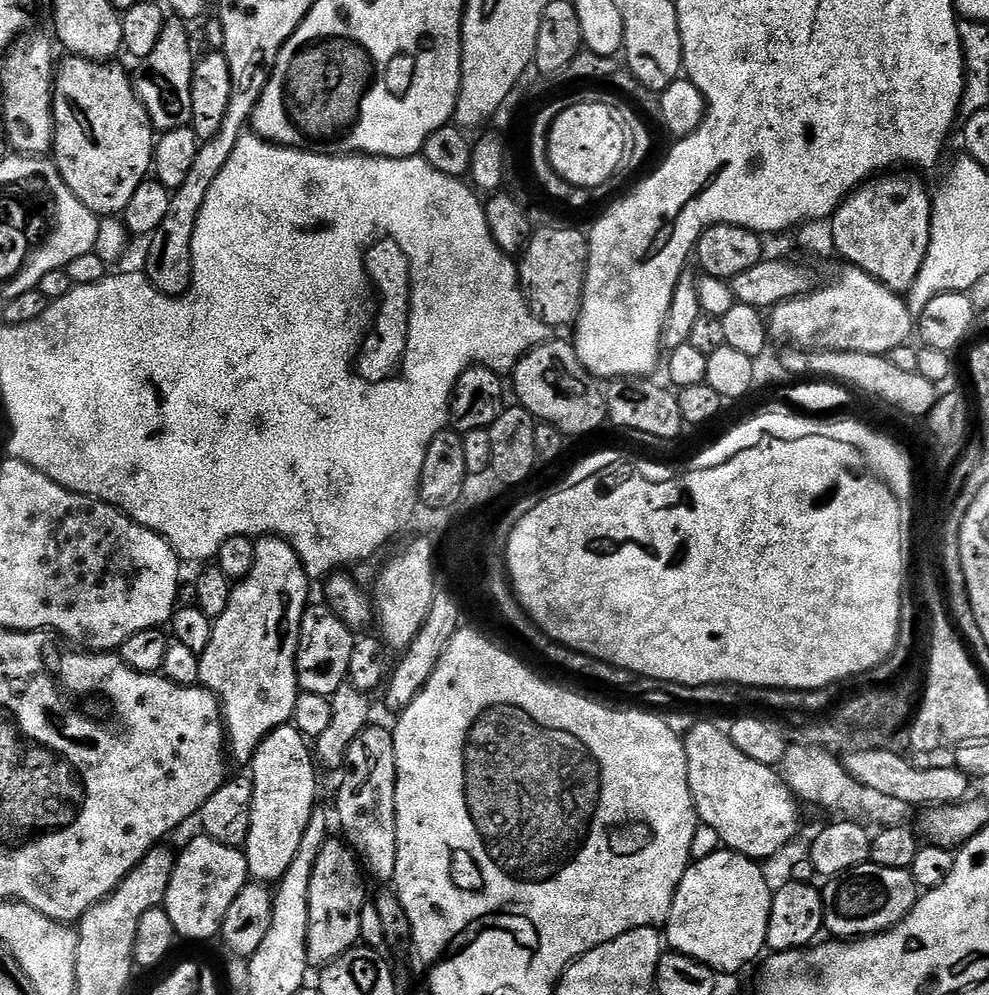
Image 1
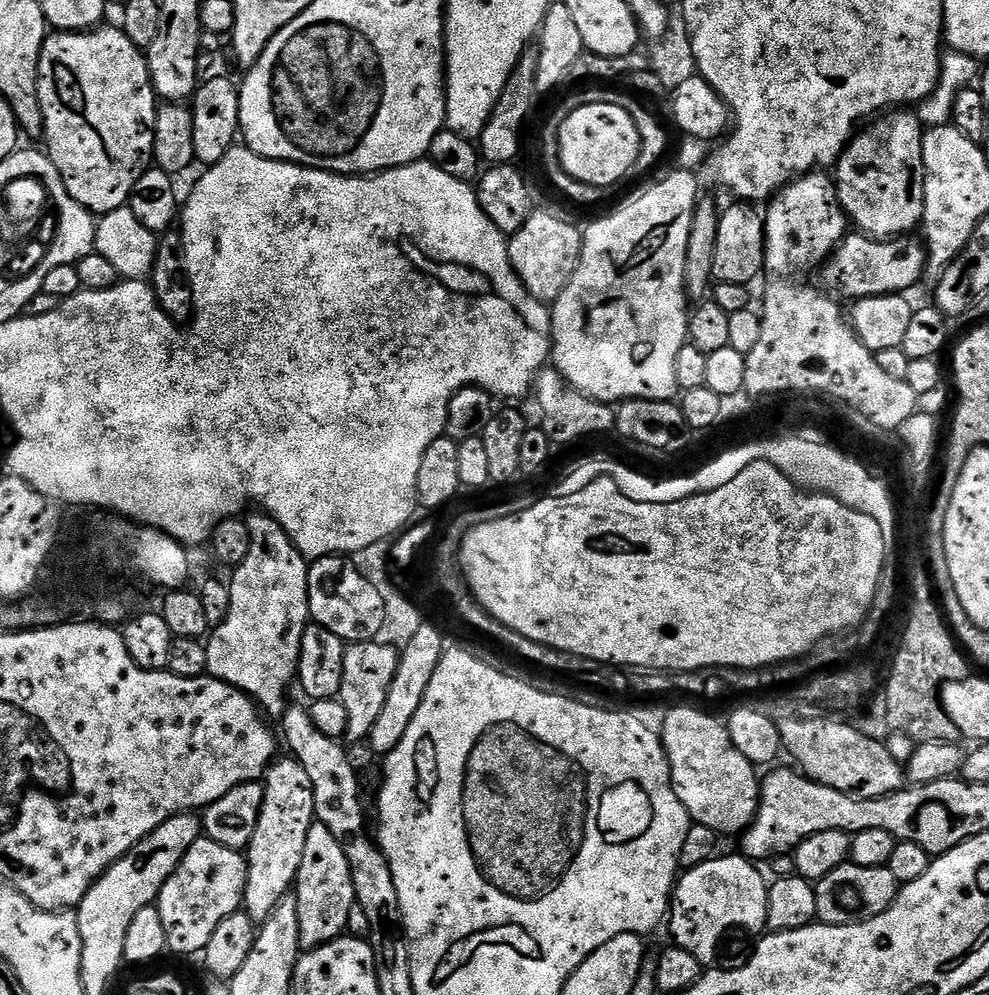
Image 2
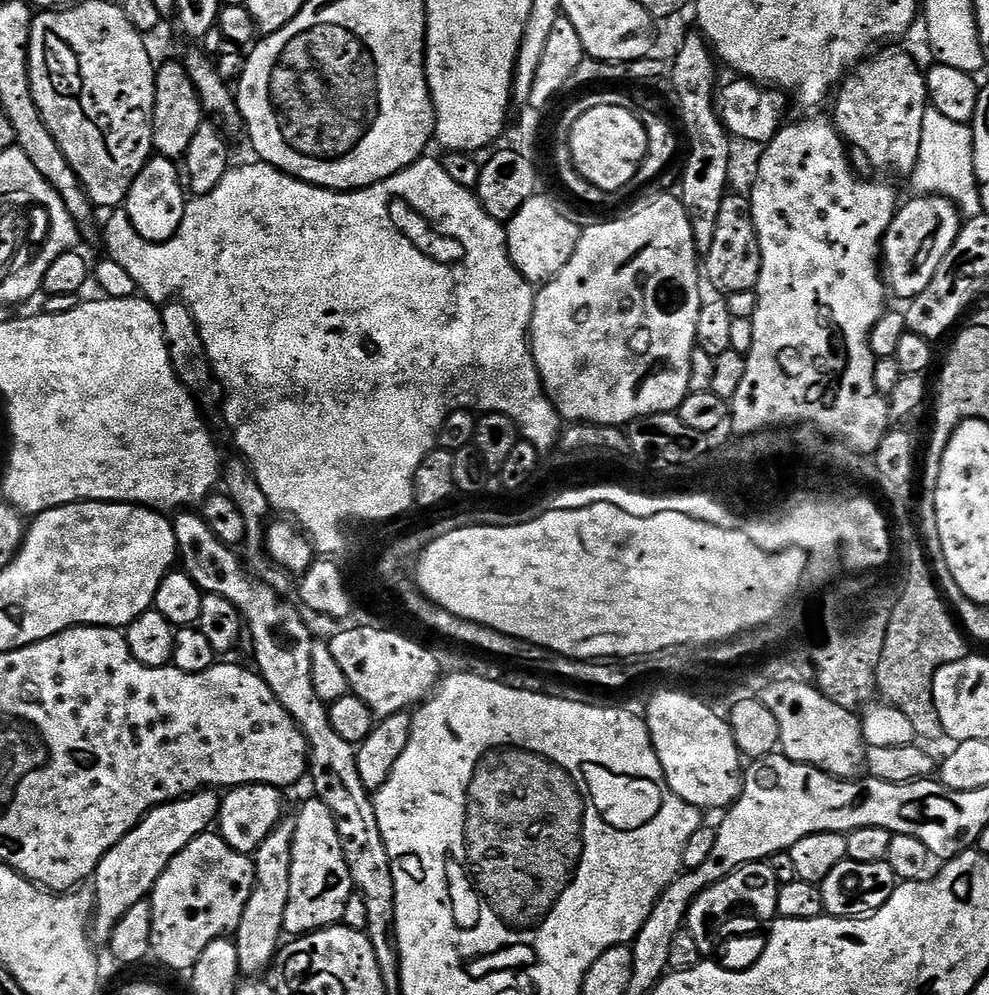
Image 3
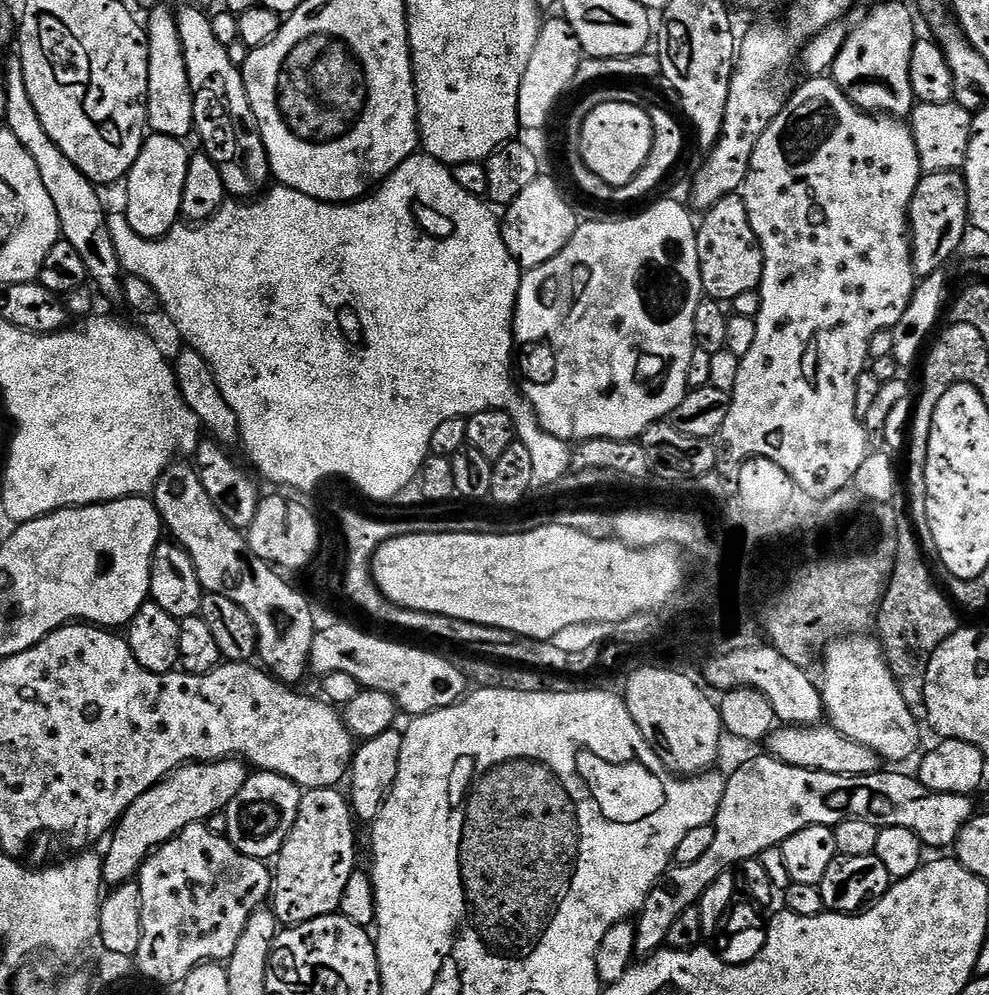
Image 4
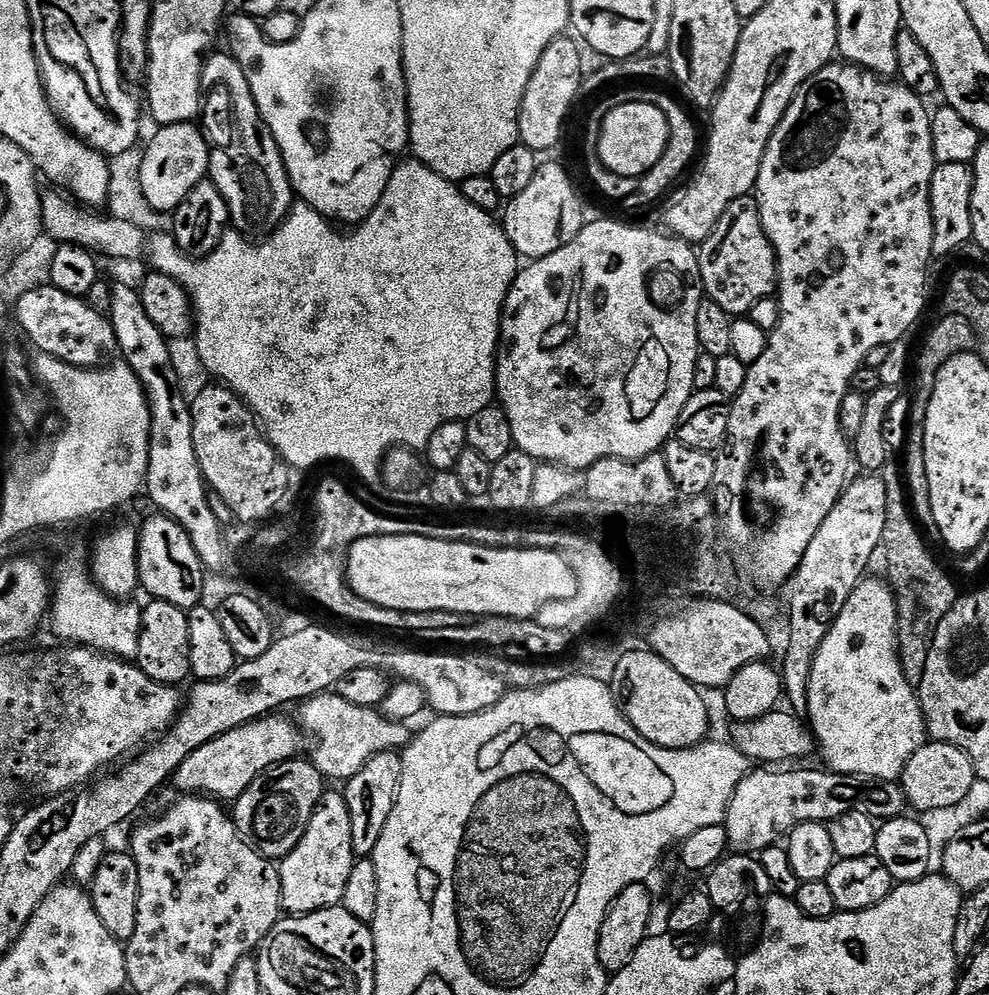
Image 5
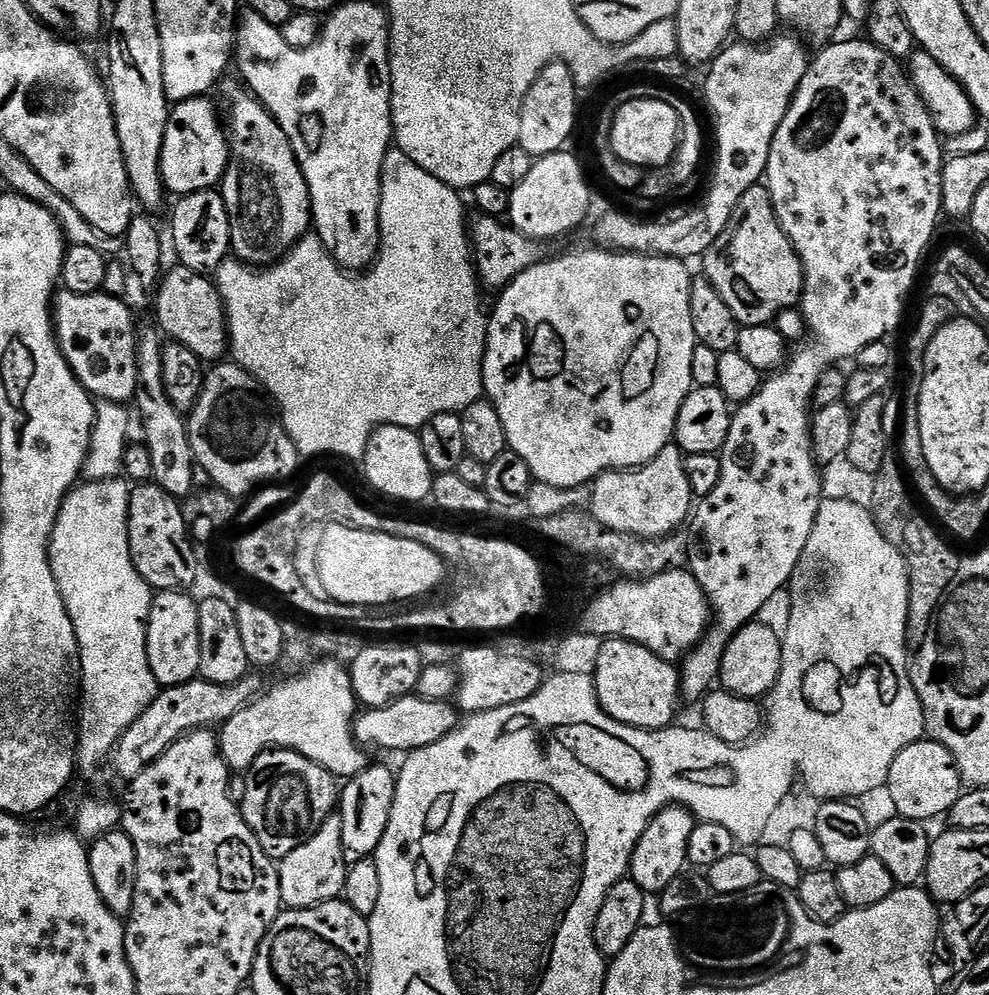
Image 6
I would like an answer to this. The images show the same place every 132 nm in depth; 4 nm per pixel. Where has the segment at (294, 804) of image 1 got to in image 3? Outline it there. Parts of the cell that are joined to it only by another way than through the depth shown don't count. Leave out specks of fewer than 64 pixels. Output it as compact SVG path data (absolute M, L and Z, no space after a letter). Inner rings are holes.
M285 818L270 834L270 838L266 838L266 842L262 842L262 846L258 846L258 850L254 854L256 884L252 888L250 902L246 902L246 910L242 910L242 922L238 922L234 933L236 949L238 950L238 966L245 977L259 977L261 975L259 972L266 971L271 964L273 967L282 947L280 936L283 937L285 935L286 902L290 902L290 858L292 857L293 838L294 823L291 819Z

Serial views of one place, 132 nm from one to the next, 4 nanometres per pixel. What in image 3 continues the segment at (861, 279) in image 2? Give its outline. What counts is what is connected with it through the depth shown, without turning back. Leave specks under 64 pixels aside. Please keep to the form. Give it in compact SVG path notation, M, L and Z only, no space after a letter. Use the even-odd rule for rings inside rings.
M913 195L913 200L908 200L896 209L896 216L890 222L882 241L882 275L889 293L892 292L903 302L910 302L934 282L934 273L938 266L942 266L942 258L950 254L950 246L958 238L962 227L962 213L951 200L944 196L935 195Z

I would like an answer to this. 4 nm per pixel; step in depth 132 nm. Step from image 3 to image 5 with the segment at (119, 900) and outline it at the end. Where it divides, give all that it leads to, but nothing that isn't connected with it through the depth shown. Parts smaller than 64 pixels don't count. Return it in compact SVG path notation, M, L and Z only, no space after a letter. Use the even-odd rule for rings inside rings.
M269 714L258 720L251 720L248 724L238 726L198 746L198 750L194 750L190 758L186 758L186 762L182 762L182 766L178 766L178 770L172 773L171 787L176 787L180 794L203 794L205 797L215 798L220 802L225 802L224 800L235 802L250 786L250 782L254 782L254 778L258 778L267 768L273 768L274 765L287 760L295 760L301 755L300 736L302 737L302 732L297 721L287 720L286 717L280 715L284 714Z

